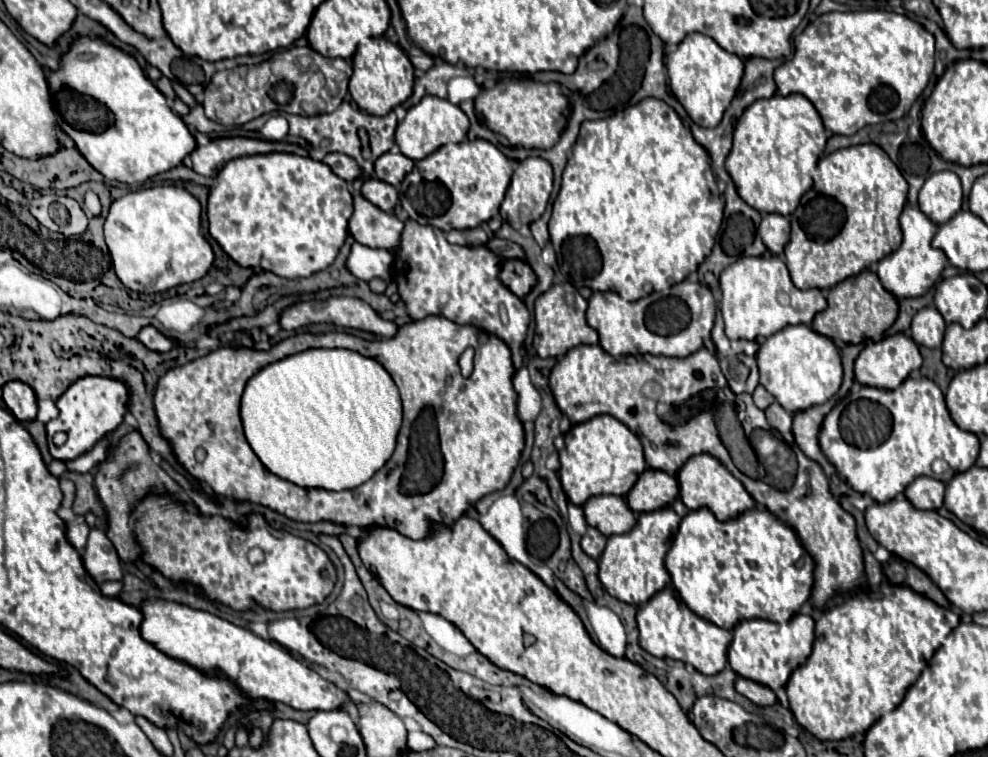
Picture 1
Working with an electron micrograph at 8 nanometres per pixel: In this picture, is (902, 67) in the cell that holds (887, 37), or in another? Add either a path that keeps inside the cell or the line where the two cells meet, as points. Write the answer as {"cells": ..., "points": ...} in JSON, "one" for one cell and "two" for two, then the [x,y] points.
{"cells":"one","points":[[898,53]]}

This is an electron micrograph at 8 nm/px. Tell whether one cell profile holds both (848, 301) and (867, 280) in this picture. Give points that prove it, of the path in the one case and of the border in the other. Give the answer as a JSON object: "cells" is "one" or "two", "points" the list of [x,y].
{"cells":"one","points":[[850,301]]}

